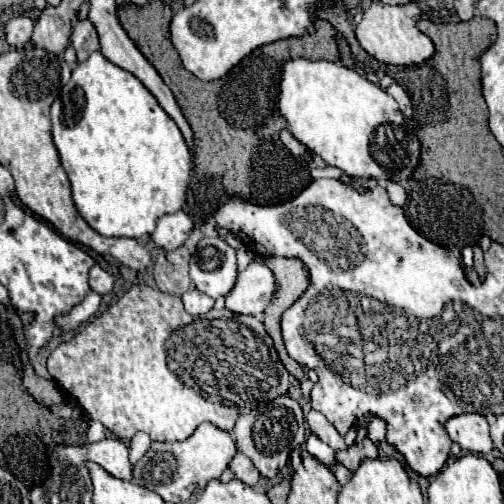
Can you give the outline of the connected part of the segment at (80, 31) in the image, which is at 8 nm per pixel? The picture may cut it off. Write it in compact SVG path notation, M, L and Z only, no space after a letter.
M77 20L71 34L71 44L77 50L77 60L79 62L87 60L91 52L99 50L99 38L95 26L89 20Z

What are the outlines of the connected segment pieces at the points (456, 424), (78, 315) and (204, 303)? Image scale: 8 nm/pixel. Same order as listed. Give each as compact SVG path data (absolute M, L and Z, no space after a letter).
M459 414L445 422L449 438L467 452L489 454L493 442L489 436L489 424L481 414Z
M89 292L89 294L83 298L83 302L81 302L81 304L73 306L67 314L57 316L57 318L55 318L55 324L57 324L63 332L75 330L81 322L89 320L89 318L97 312L99 304L101 304L101 296L99 296L97 292Z
M189 290L189 292L185 292L183 296L181 296L181 300L183 300L183 304L185 304L185 310L191 314L191 316L203 316L203 314L207 314L211 308L213 308L213 304L215 304L215 300L213 298L209 298L207 294L203 294L203 292L199 292L199 290Z

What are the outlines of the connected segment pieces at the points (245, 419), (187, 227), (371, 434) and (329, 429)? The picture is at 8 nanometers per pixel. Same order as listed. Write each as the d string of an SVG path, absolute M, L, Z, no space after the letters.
M279 396L277 400L261 404L253 412L239 416L231 434L237 450L253 462L253 466L259 470L263 478L273 480L287 466L291 450L305 438L305 420L301 406L289 396Z
M181 210L181 212L161 216L157 220L157 228L151 234L151 238L159 248L175 250L187 240L191 230L193 230L193 220Z
M373 418L373 420L369 422L369 426L367 426L367 438L373 440L375 444L381 442L381 440L385 438L385 422L379 420L379 418Z
M309 410L309 412L307 412L307 424L309 424L311 434L317 436L317 438L321 438L321 440L323 440L325 444L329 444L331 448L335 448L335 450L345 450L345 448L349 448L349 446L345 444L343 436L333 428L333 424L331 424L321 412Z

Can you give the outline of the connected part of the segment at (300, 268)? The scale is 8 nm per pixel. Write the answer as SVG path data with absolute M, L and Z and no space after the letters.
M271 256L265 260L265 264L271 268L271 272L275 274L275 280L279 284L271 304L265 310L265 328L269 332L269 336L275 342L277 354L283 362L283 366L297 378L303 378L303 368L289 358L283 340L281 340L281 314L307 290L309 286L309 270L305 268L305 264L299 258L281 258L281 256Z

